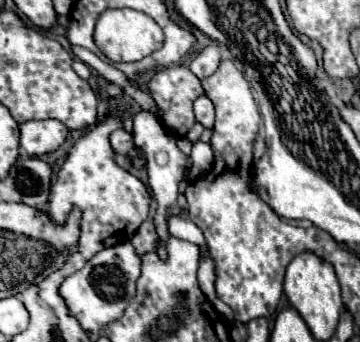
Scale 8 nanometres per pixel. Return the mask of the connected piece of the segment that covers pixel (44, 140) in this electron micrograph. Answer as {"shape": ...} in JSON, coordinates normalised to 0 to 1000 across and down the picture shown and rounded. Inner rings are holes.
{"shape":[[[83,351],[56,363],[56,392],[56,427],[78,456],[122,456],[167,433],[189,398],[189,374],[178,374],[167,351]]]}

